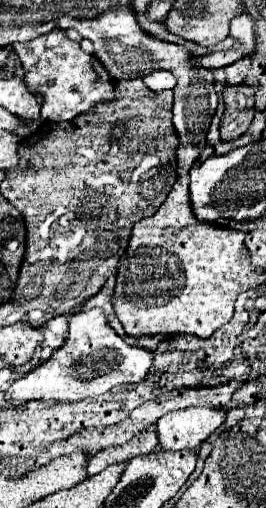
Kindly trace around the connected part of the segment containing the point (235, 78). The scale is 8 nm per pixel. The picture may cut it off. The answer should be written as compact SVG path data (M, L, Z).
M242 58L242 60L234 62L234 64L230 64L228 68L224 68L226 84L242 84L248 68L250 68L250 58Z

